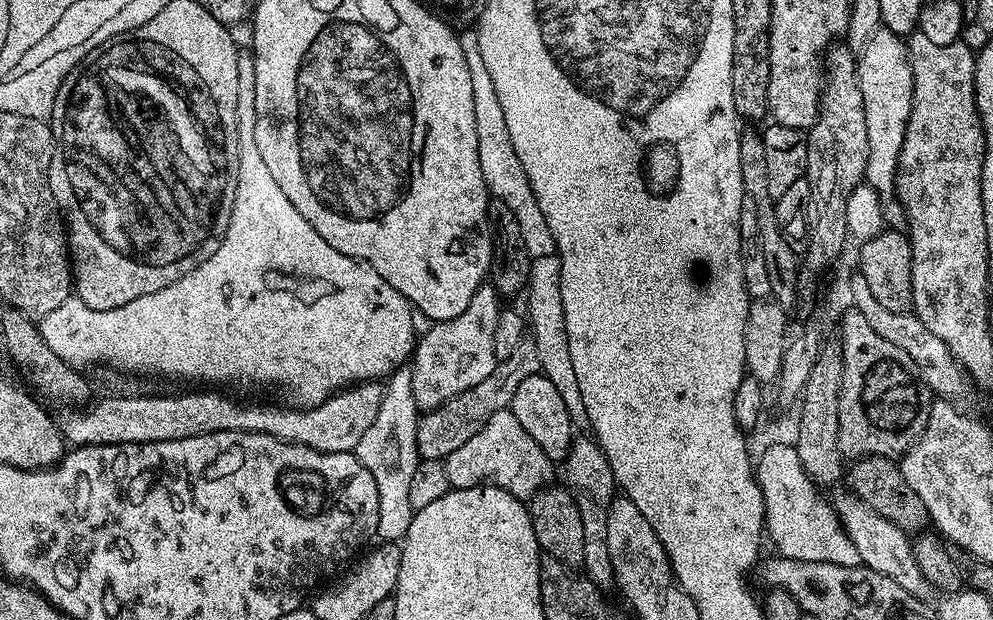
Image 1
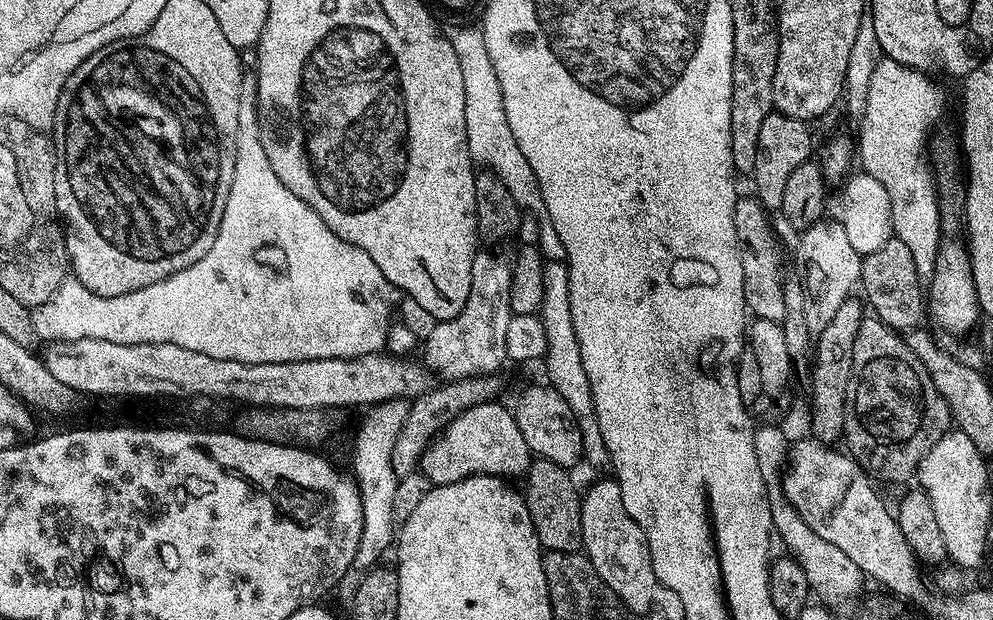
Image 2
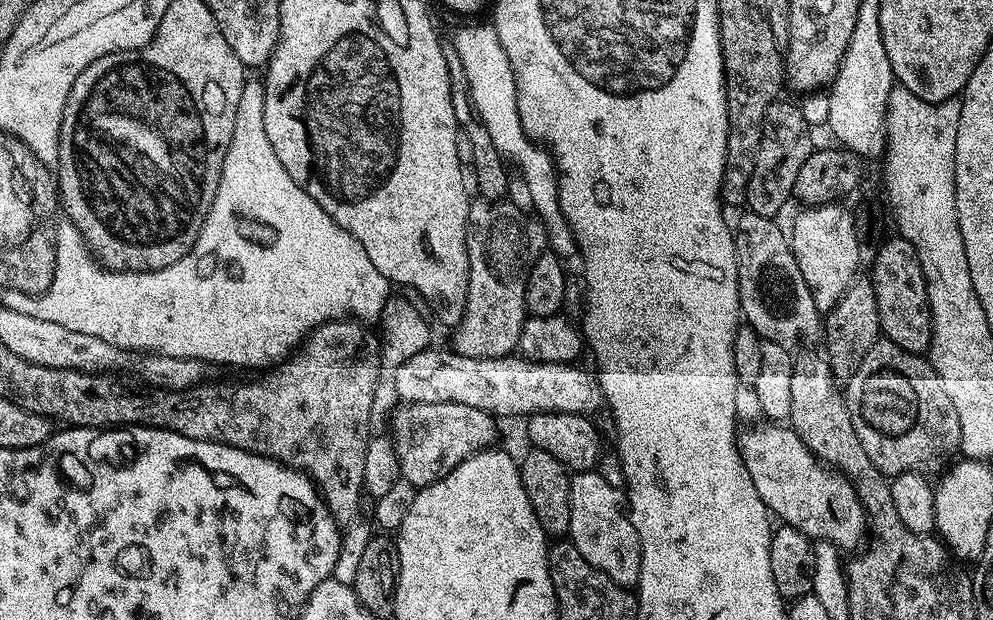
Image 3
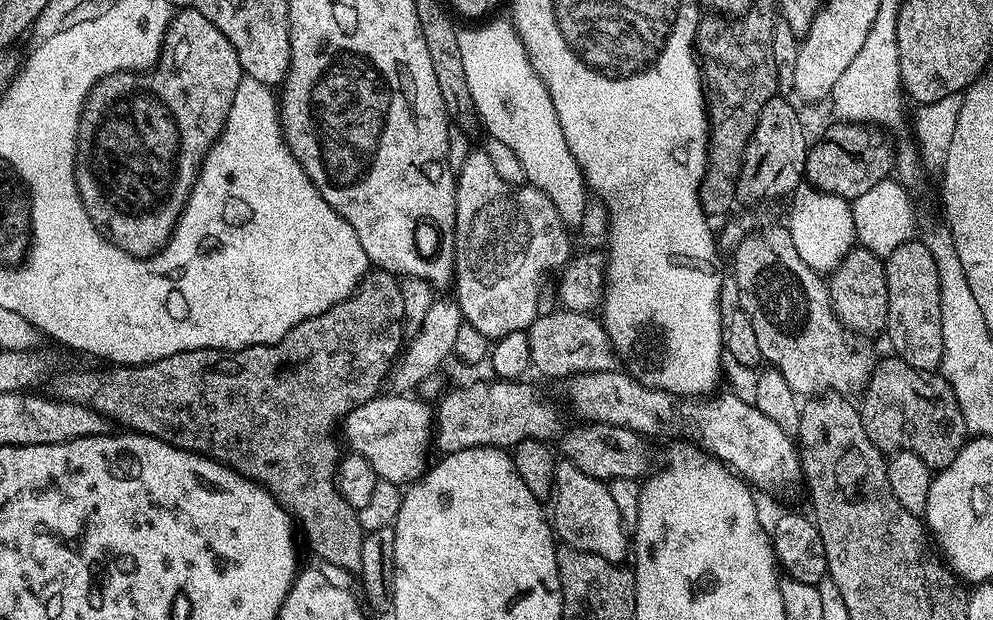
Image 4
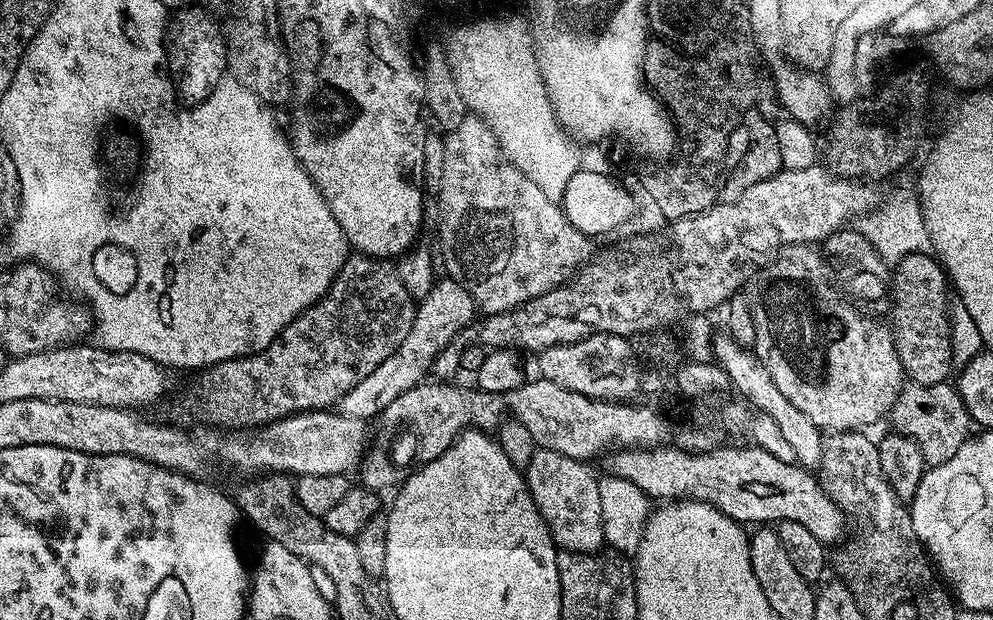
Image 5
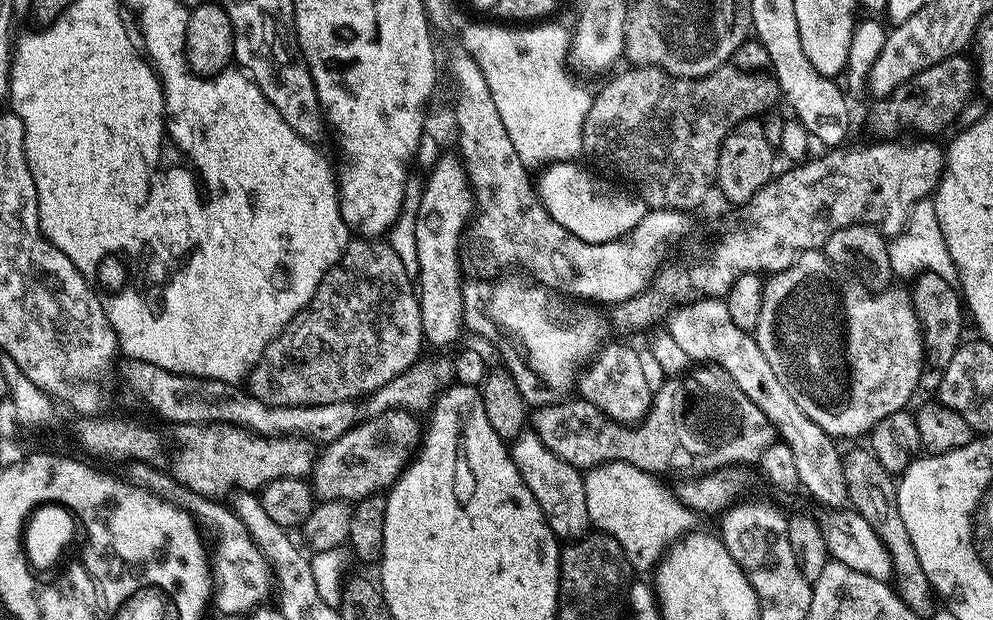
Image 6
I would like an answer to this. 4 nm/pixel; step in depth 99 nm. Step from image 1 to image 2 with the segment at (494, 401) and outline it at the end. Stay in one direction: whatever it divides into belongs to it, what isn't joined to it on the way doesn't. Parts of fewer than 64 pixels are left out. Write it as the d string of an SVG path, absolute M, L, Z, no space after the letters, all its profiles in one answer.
M489 374L480 377L466 377L460 380L445 381L440 387L431 387L420 397L415 397L409 405L407 418L399 432L399 436L394 439L391 460L393 470L398 479L406 474L414 472L420 463L421 455L432 440L444 430L461 412L470 409L478 404L495 401L502 388L497 375Z

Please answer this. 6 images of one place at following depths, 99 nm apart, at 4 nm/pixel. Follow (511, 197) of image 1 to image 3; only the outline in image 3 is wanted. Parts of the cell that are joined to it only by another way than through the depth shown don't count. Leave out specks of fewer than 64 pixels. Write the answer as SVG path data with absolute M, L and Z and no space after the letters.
M488 22L476 24L473 28L460 28L456 37L451 37L450 42L458 50L458 58L462 58L462 70L466 70L466 82L470 82L472 105L482 126L486 126L490 139L494 141L494 146L498 146L505 161L513 169L516 167L520 171L520 176L524 179L524 188L532 199L531 211L544 225L544 233L548 235L547 247L562 261L568 262L571 256L577 255L578 249L574 234L558 202L556 163L537 141L529 138L526 130L522 130L522 118L518 114L516 101L516 79L510 70L506 50L502 50L502 42L498 42L495 28Z

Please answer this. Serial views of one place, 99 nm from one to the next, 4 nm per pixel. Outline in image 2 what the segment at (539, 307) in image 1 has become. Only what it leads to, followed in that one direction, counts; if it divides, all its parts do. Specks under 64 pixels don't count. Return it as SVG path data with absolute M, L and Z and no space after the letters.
M550 260L544 266L545 294L538 313L542 322L542 330L546 330L546 354L542 367L548 371L547 383L562 398L566 398L566 406L570 406L570 414L578 422L578 430L582 430L585 465L589 464L596 474L612 472L610 450L606 450L606 442L602 438L602 430L598 426L598 418L594 414L594 394L590 394L590 381L586 379L586 370L582 366L582 350L578 350L578 334L574 334L574 321L570 318L570 274L564 260Z

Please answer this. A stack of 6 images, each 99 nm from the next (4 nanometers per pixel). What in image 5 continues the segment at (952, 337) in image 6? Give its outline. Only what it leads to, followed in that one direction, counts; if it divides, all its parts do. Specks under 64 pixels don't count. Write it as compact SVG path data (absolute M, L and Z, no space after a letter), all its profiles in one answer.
M927 251L915 252L900 260L894 268L894 279L890 285L891 299L896 299L892 308L891 327L896 337L898 358L904 367L904 375L911 383L934 386L945 383L952 372L952 316L948 313L948 292L950 281L943 264Z

